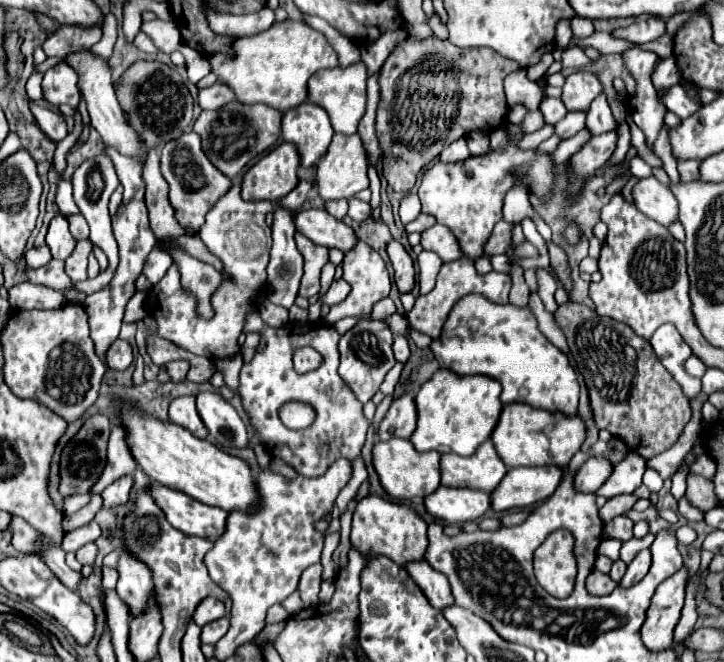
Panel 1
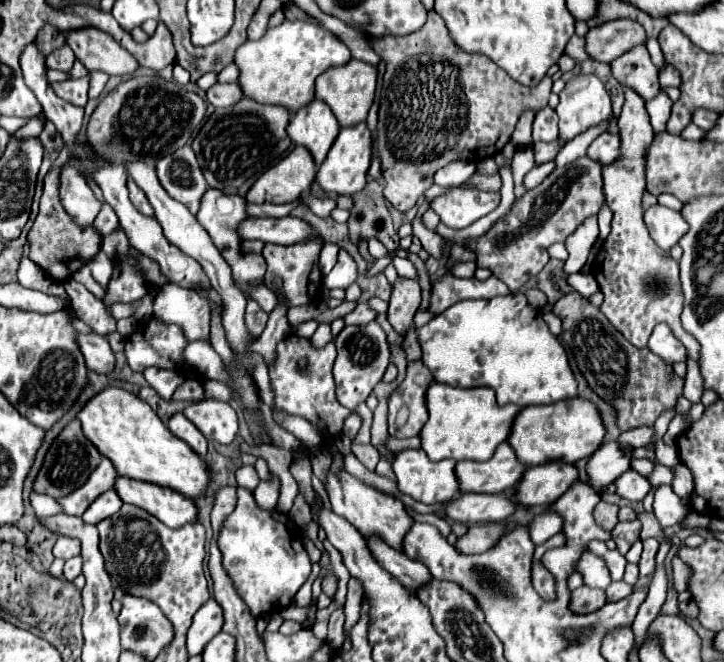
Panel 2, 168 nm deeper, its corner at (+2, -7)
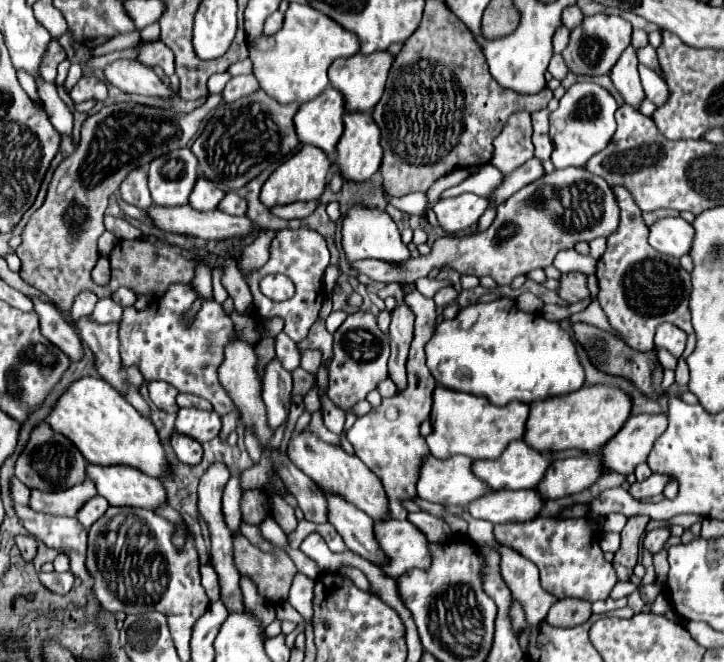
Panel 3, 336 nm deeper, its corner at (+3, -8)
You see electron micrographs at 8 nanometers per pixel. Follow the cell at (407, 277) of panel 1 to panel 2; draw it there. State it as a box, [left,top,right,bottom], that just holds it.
[387,279,421,337]

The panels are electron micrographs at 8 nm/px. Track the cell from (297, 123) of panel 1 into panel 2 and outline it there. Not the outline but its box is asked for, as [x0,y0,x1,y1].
[287,99,341,165]

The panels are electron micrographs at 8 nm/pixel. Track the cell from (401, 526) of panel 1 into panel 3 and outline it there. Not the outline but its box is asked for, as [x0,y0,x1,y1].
[288,430,390,522]

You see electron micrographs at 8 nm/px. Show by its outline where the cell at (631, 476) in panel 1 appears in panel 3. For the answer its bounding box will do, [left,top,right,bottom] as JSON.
[630,474,668,500]

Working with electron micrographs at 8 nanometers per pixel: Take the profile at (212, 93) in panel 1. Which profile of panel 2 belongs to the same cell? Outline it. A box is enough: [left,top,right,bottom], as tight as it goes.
[207,83,241,107]

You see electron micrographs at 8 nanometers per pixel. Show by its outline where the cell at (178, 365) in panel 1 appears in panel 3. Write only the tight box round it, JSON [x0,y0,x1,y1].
[178,394,212,410]

